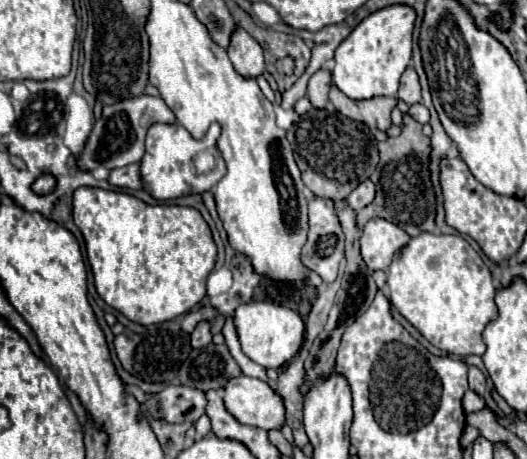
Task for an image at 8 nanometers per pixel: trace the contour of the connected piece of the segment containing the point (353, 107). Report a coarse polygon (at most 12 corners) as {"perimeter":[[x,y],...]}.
{"perimeter":[[330,88],[334,108],[378,130],[390,128],[394,98],[352,100]]}

